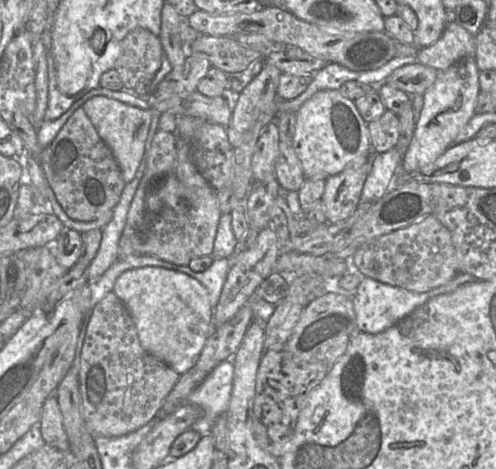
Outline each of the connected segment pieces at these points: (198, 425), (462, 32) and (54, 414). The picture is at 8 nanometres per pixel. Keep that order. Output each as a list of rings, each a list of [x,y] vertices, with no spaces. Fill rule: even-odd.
[[[228,359],[218,364],[191,392],[186,403],[202,408],[203,417],[191,426],[201,436],[211,434],[216,418],[228,409],[233,389],[234,364]]]
[[[456,22],[448,23],[442,36],[432,45],[420,47],[418,62],[439,72],[468,57],[475,57],[475,36]]]
[[[50,395],[43,403],[39,426],[43,440],[63,452],[69,451],[69,442],[63,426],[62,414],[55,395]]]

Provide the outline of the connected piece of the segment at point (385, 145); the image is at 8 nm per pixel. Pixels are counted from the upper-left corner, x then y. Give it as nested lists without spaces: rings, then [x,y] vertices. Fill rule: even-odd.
[[[386,110],[378,119],[368,123],[371,138],[371,150],[383,153],[397,146],[401,125],[396,113]]]

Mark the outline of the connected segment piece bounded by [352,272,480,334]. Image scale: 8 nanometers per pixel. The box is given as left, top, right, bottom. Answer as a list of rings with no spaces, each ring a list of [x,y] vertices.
[[[458,273],[448,283],[426,292],[412,292],[401,287],[392,286],[379,282],[370,277],[364,277],[352,294],[354,311],[356,315],[356,330],[369,334],[378,334],[396,325],[406,317],[410,316],[415,310],[424,305],[430,299],[453,292],[457,288],[473,283],[478,280],[471,274]]]

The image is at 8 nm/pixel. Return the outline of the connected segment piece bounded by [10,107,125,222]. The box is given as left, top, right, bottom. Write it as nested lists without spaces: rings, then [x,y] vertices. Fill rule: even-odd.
[[[82,107],[74,111],[53,141],[43,149],[31,117],[16,114],[10,126],[23,141],[24,156],[37,158],[50,188],[69,218],[91,221],[117,205],[125,181],[111,150]]]

